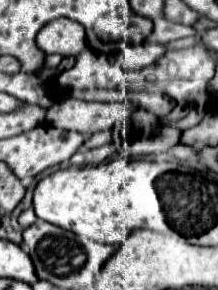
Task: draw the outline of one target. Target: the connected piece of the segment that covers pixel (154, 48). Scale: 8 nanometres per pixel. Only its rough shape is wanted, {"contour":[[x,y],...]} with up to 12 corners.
{"contour":[[158,43],[124,45],[122,69],[142,69],[164,53]]}

